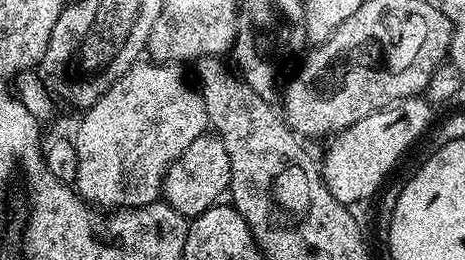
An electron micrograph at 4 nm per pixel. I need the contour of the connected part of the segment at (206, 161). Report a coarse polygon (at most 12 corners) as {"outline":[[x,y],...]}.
{"outline":[[202,134],[162,177],[161,197],[187,220],[230,189],[228,148]]}

